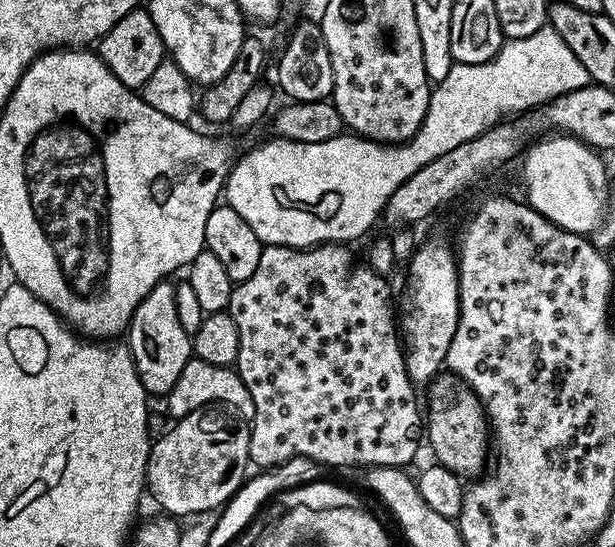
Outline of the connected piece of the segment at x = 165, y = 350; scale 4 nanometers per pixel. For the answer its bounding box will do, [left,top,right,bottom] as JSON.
[128,282,192,397]

